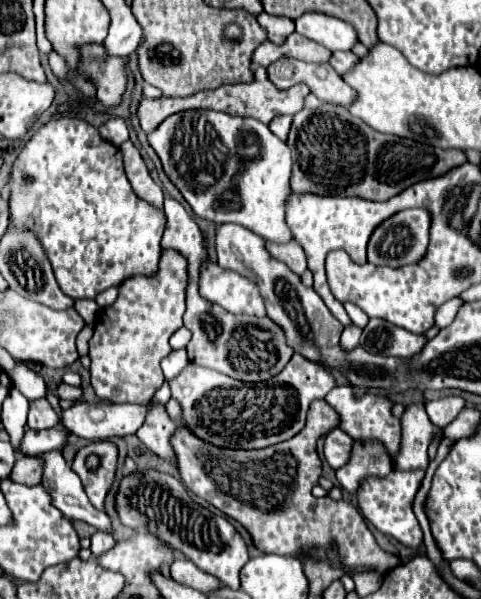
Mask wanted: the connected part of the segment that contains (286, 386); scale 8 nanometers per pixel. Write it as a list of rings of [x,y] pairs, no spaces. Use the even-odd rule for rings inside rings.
[[[293,354],[289,364],[269,382],[247,384],[221,372],[187,364],[185,370],[169,382],[171,398],[181,404],[181,424],[197,438],[219,448],[257,450],[285,442],[305,426],[305,414],[313,400],[325,398],[335,386],[335,378],[319,364]]]

